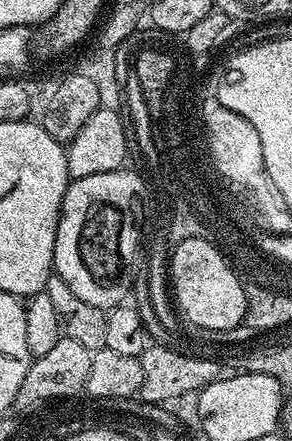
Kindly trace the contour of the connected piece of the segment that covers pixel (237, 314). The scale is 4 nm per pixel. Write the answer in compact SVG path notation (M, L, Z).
M190 240L190 244L178 242L182 248L175 243L168 259L169 283L177 311L196 327L218 334L241 325L246 312L246 294L234 281L234 276L226 272L226 264L222 264L218 252L206 248L206 244L198 244L198 240Z

